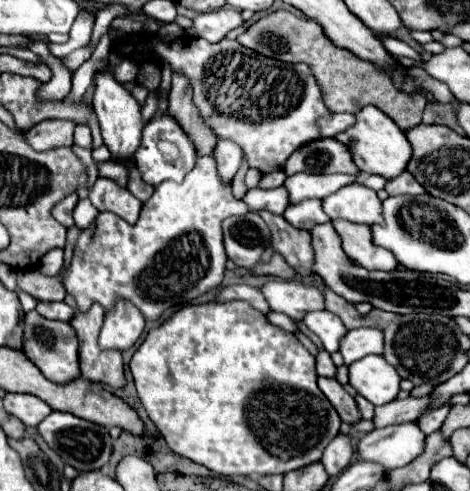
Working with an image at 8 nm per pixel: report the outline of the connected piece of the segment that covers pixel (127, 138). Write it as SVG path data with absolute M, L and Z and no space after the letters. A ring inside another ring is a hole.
M99 72L95 76L95 84L97 84L97 88L95 88L95 98L93 98L93 110L95 110L99 126L101 126L103 142L115 160L129 162L129 160L133 160L133 154L135 154L137 146L141 144L141 130L145 126L145 122L141 118L141 108L139 108L137 100L131 96L131 92L125 90L123 84L115 82L115 78L109 72Z

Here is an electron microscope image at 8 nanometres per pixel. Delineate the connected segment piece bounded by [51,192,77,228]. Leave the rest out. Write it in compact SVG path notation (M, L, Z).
M71 192L69 196L65 196L55 208L53 208L53 218L59 222L59 224L63 224L65 228L71 228L71 226L75 226L75 222L73 222L73 208L75 208L75 204L77 204L77 192Z

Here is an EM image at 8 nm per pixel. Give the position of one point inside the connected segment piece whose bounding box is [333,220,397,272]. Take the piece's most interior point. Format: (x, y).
(356, 239)

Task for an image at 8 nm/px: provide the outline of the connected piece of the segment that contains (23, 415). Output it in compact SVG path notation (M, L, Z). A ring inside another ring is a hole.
M7 394L3 398L3 406L13 416L17 416L25 426L33 426L33 428L39 426L39 422L53 412L47 402L31 394Z

